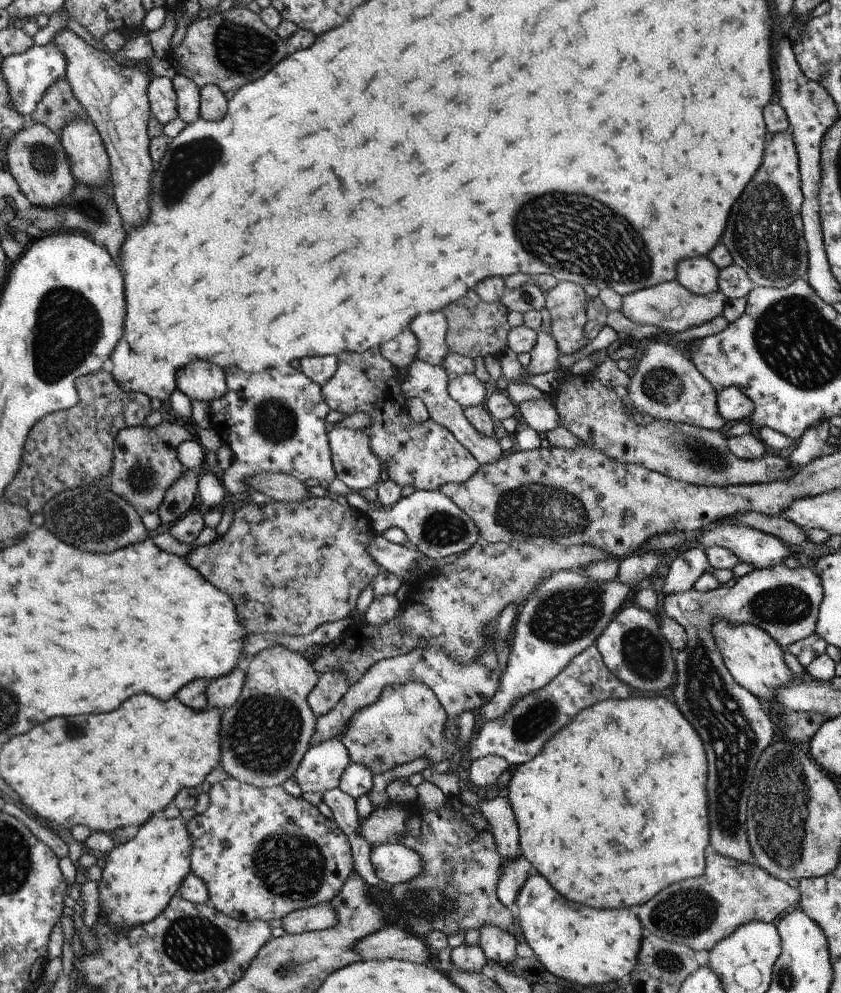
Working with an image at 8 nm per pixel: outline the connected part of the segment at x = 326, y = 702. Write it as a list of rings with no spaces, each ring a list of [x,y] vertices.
[[[326,672],[309,695],[309,707],[318,716],[325,715],[338,704],[349,688],[350,684],[342,673]]]

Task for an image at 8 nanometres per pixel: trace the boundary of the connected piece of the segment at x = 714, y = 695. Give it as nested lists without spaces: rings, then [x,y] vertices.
[[[778,564],[765,569],[754,569],[743,577],[736,578],[731,584],[720,585],[717,589],[705,593],[692,587],[686,592],[666,593],[662,600],[664,612],[681,624],[687,634],[687,645],[681,651],[675,652],[678,672],[676,672],[674,702],[700,734],[708,756],[709,844],[718,853],[737,861],[754,864],[747,837],[747,800],[752,772],[763,750],[774,738],[774,726],[759,698],[740,686],[726,668],[721,652],[717,649],[711,626],[716,619],[726,619],[727,623],[758,625],[786,649],[815,632],[822,597],[821,580],[813,569],[803,566],[789,568],[784,564]]]

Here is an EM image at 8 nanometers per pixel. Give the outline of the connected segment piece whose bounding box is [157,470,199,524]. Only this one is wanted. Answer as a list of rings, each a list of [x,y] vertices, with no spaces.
[[[187,470],[187,473],[166,491],[165,500],[157,510],[161,522],[172,524],[186,515],[194,504],[196,494],[199,493],[198,487],[199,474],[193,470]]]

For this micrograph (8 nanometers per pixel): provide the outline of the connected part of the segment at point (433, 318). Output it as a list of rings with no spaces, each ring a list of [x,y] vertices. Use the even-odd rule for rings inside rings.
[[[442,311],[421,313],[410,324],[419,342],[417,358],[441,366],[448,356],[448,318]]]

